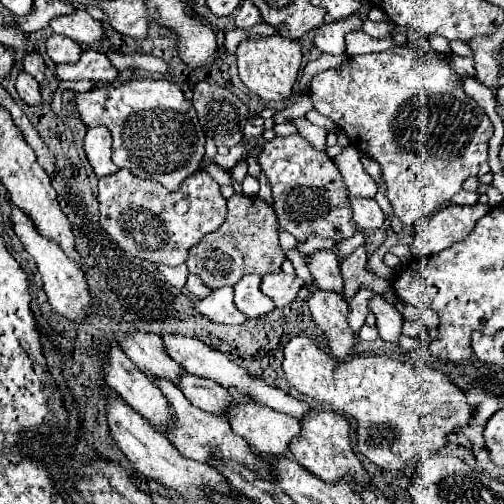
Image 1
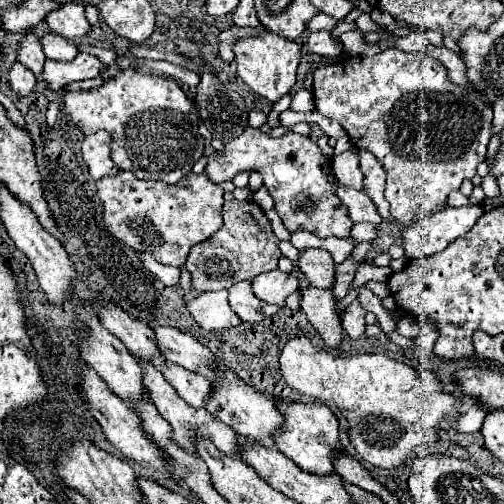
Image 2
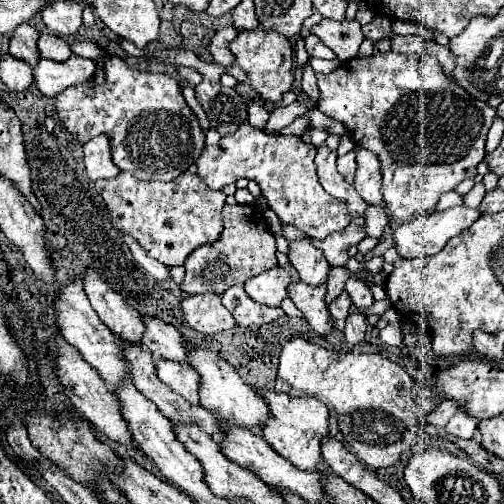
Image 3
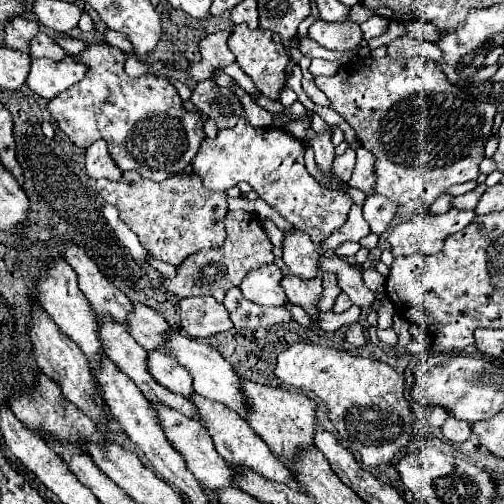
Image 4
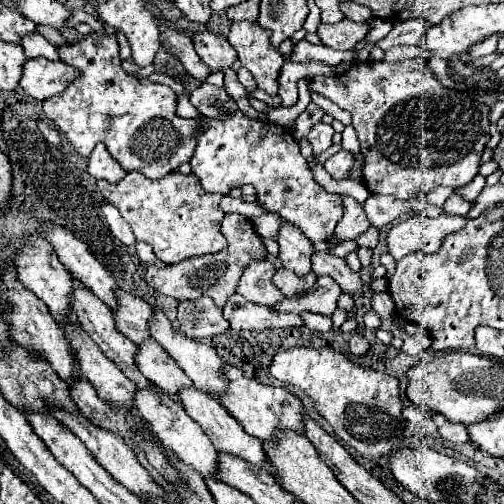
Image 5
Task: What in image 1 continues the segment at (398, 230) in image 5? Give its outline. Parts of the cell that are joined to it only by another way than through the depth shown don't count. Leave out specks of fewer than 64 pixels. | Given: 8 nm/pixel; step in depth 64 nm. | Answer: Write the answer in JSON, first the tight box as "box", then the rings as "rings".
{"box":[410,204,488,258],"rings":[[[488,204],[442,208],[428,222],[416,226],[414,242],[410,244],[412,254],[426,258],[450,248],[454,242],[462,242],[488,210]]]}

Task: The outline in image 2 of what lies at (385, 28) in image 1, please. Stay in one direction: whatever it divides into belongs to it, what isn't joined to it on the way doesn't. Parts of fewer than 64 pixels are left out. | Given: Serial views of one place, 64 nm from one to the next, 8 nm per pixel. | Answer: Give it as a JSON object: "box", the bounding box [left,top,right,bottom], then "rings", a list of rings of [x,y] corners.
{"box":[356,14,378,32],"rings":[[[360,14],[358,16],[358,20],[356,20],[356,26],[358,26],[358,30],[360,32],[374,32],[374,30],[378,30],[378,24],[370,18],[370,14]]]}

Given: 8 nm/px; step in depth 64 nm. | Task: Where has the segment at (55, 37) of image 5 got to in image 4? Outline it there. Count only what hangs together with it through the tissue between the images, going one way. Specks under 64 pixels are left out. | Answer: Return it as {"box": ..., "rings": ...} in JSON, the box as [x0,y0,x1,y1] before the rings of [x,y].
{"box":[52,34,86,54],"rings":[[[52,34],[52,40],[56,40],[56,44],[62,44],[62,48],[70,54],[82,54],[86,48],[86,42],[74,40],[74,38],[64,36],[64,34]]]}

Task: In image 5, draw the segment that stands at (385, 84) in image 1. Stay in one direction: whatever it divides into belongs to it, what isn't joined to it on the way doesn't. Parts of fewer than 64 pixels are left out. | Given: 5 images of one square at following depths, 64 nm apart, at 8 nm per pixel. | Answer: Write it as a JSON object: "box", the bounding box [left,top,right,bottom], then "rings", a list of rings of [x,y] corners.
{"box":[310,58,490,200],"rings":[[[426,58],[398,62],[362,62],[354,64],[342,76],[314,76],[310,90],[332,100],[338,108],[352,114],[352,126],[364,156],[364,186],[372,194],[390,194],[400,200],[414,198],[416,192],[432,192],[438,186],[458,188],[468,184],[480,168],[480,156],[490,140],[488,106],[472,100],[458,90],[444,88],[428,70]]]}

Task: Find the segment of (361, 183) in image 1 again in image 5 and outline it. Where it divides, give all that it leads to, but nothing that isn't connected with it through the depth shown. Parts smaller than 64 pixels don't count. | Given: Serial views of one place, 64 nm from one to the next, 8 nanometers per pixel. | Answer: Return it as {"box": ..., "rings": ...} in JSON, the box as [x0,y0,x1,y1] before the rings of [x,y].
{"box":[324,150,354,180],"rings":[[[340,150],[338,154],[334,154],[332,158],[328,158],[328,160],[324,162],[324,170],[326,170],[332,178],[342,180],[342,178],[346,178],[346,176],[350,174],[352,164],[354,164],[354,154],[350,154],[350,152],[346,152],[346,150]]]}

